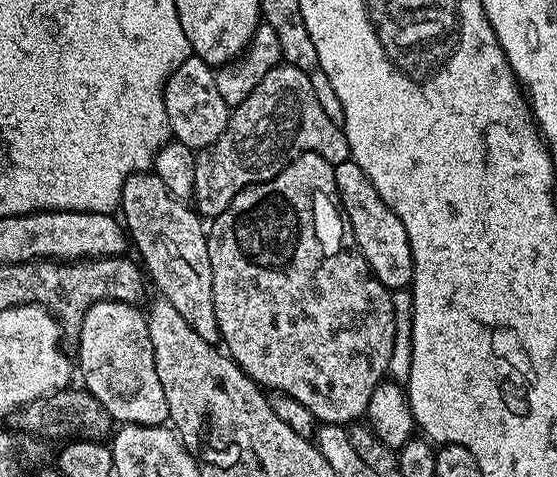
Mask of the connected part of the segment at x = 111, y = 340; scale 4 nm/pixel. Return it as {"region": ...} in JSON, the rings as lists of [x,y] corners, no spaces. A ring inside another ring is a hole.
{"region":[[[116,299],[90,306],[77,336],[77,369],[84,388],[99,401],[112,422],[164,426],[169,421],[165,389],[158,378],[146,314],[139,309],[136,304]]]}

